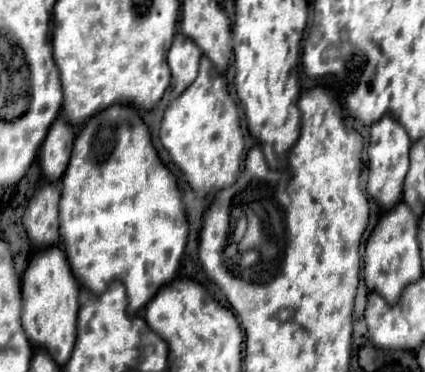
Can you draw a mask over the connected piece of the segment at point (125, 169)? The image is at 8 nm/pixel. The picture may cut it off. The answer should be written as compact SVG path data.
M112 104L110 108L106 108L106 112L98 112L98 116L92 116L90 120L86 120L82 130L78 130L70 162L68 162L68 168L66 168L60 184L59 233L74 276L78 278L78 282L82 286L86 286L94 294L102 294L106 290L106 286L110 284L110 280L114 280L114 278L122 280L124 286L126 286L126 292L128 292L128 312L138 314L148 304L148 300L154 296L154 292L158 292L160 286L172 282L172 278L177 276L188 238L188 218L186 218L186 212L184 212L184 204L182 204L182 190L180 190L174 174L158 158L156 148L152 146L152 140L150 140L150 130L142 122L138 110L130 108L130 104Z

